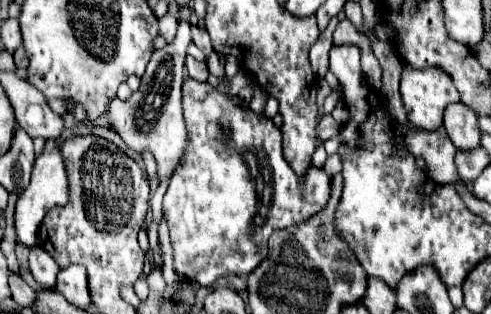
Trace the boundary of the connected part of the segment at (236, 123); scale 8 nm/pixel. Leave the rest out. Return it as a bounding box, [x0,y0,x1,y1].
[163,78,330,286]

